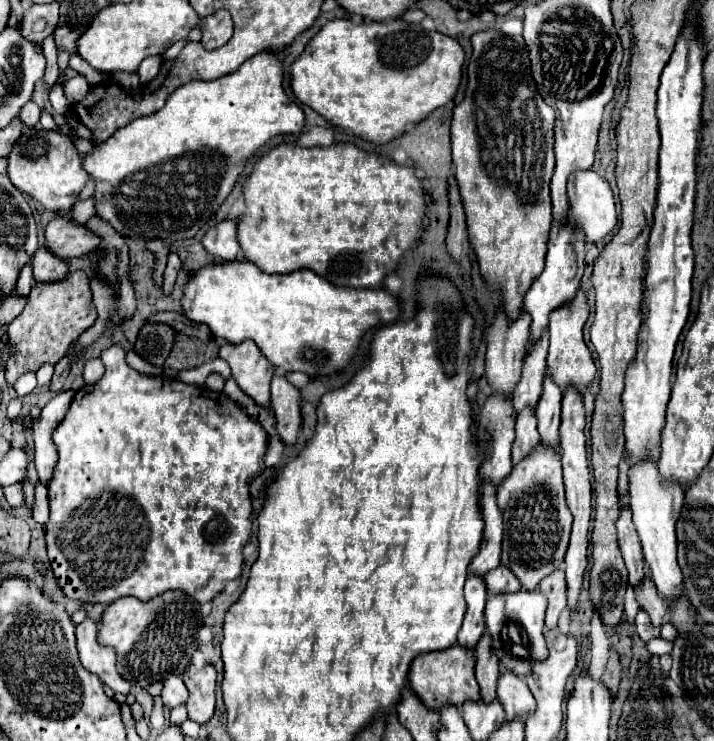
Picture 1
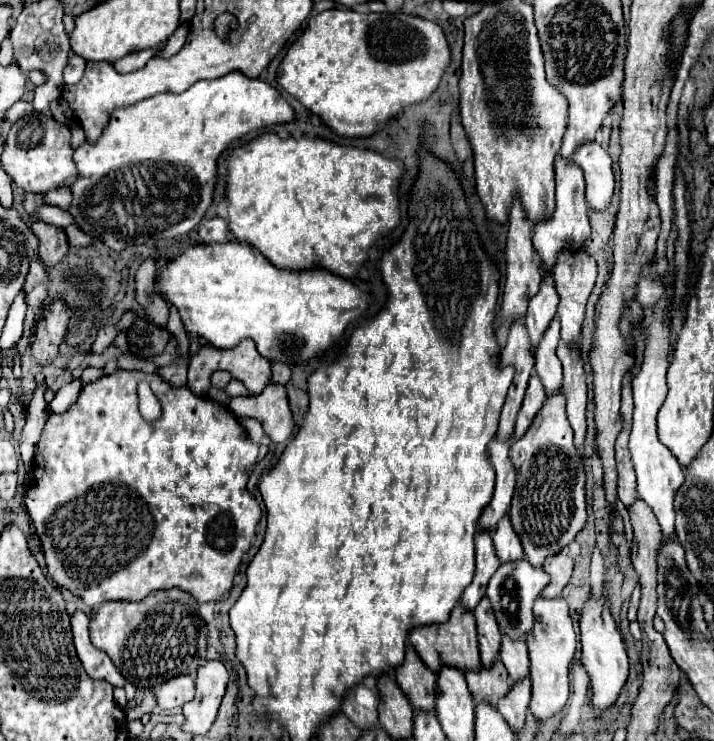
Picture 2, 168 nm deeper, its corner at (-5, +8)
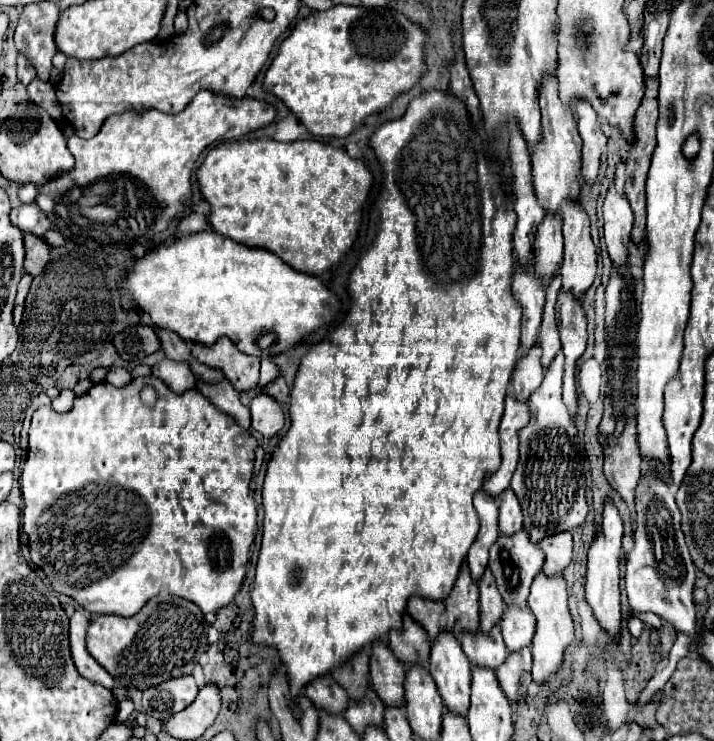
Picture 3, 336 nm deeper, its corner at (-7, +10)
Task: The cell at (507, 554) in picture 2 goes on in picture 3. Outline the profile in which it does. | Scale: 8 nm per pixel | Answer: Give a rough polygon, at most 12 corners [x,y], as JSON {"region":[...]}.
{"region":[[511,488],[499,502],[499,530],[513,534],[523,528],[521,506]]}

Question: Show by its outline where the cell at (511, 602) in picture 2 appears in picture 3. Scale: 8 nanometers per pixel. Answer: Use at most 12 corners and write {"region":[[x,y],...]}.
{"region":[[525,528],[501,534],[489,568],[505,604],[527,604],[543,550]]}

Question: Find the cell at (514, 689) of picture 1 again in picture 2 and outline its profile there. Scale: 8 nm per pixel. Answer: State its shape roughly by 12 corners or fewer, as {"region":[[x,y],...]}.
{"region":[[503,640],[499,658],[511,684],[529,676],[527,644]]}

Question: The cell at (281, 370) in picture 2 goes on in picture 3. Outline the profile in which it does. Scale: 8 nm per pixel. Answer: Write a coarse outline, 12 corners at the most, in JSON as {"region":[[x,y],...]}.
{"region":[[261,356],[259,386],[279,376],[279,368],[269,356]]}

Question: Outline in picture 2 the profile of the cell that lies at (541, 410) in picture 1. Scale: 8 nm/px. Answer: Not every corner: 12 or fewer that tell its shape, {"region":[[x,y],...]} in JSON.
{"region":[[557,318],[535,352],[535,372],[547,396],[561,392]]}

